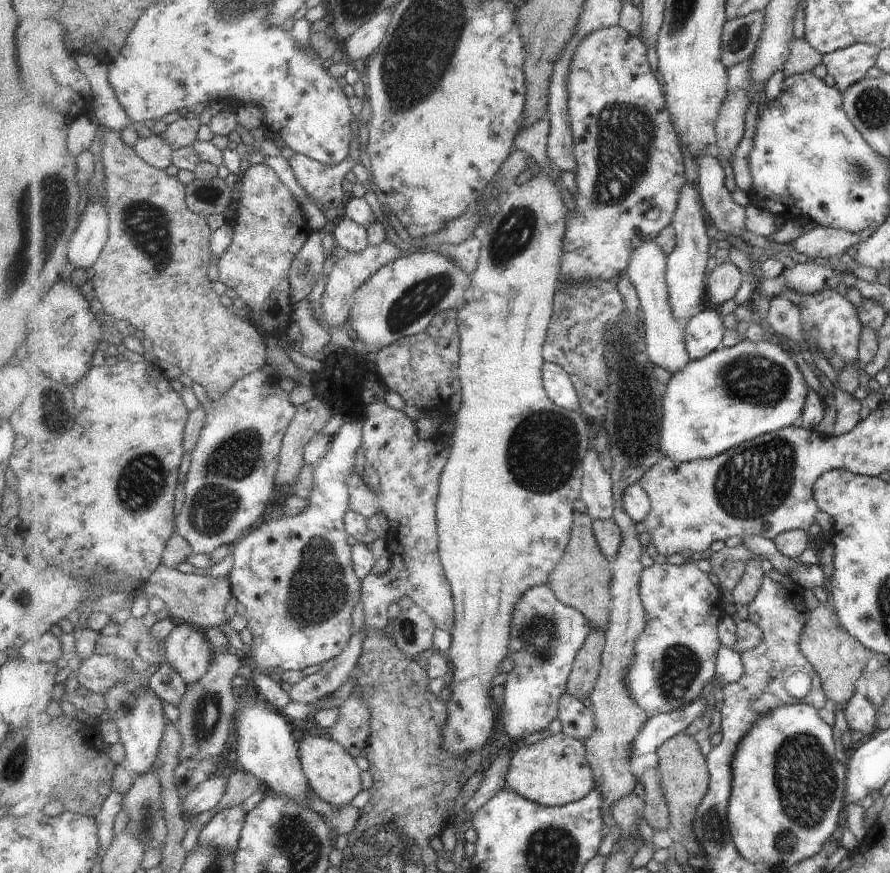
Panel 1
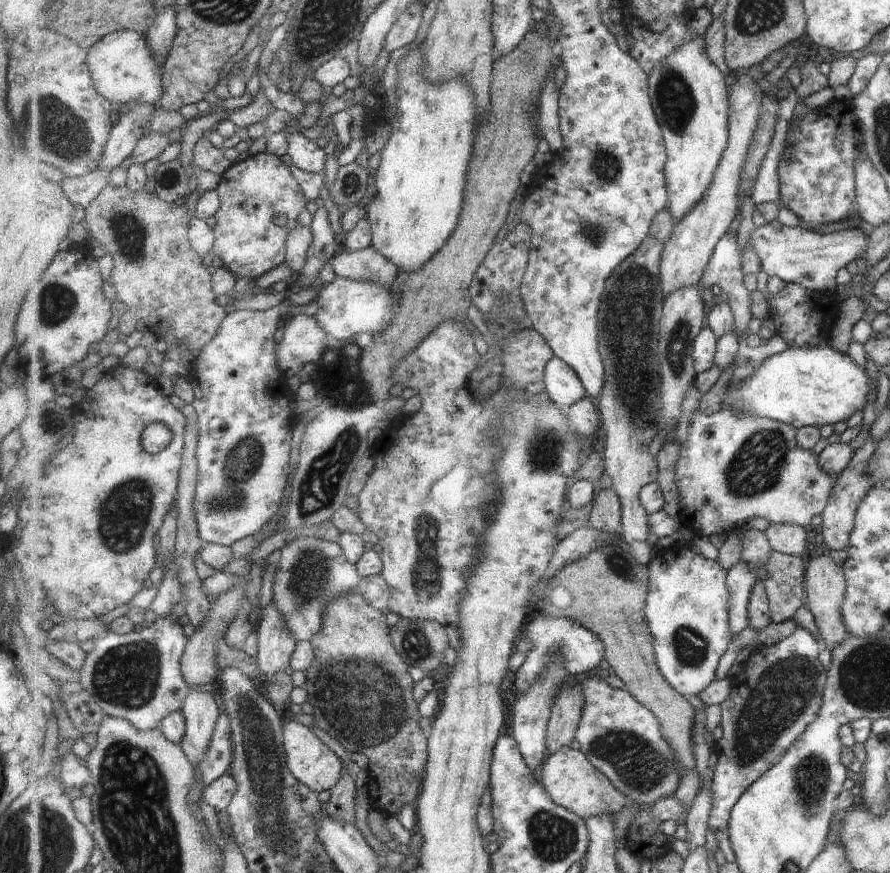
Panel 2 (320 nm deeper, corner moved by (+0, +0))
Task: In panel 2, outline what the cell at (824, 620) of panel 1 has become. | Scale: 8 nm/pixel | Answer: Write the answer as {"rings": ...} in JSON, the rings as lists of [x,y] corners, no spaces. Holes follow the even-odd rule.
{"rings":[[[826,554],[808,559],[806,569],[806,607],[814,615],[815,623],[821,634],[820,642],[823,648],[830,648],[836,645],[847,634],[844,621],[840,615],[840,606],[844,602],[844,594],[847,592],[845,578],[842,574],[841,564],[831,561]]]}

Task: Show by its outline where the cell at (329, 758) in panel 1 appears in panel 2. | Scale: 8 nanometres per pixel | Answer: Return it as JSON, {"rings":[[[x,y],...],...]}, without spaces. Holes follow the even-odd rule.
{"rings":[[[293,720],[285,723],[284,749],[286,750],[288,765],[292,773],[314,791],[331,790],[341,780],[341,776],[344,773],[344,762],[329,746],[323,744],[318,736],[313,734],[311,728]]]}

